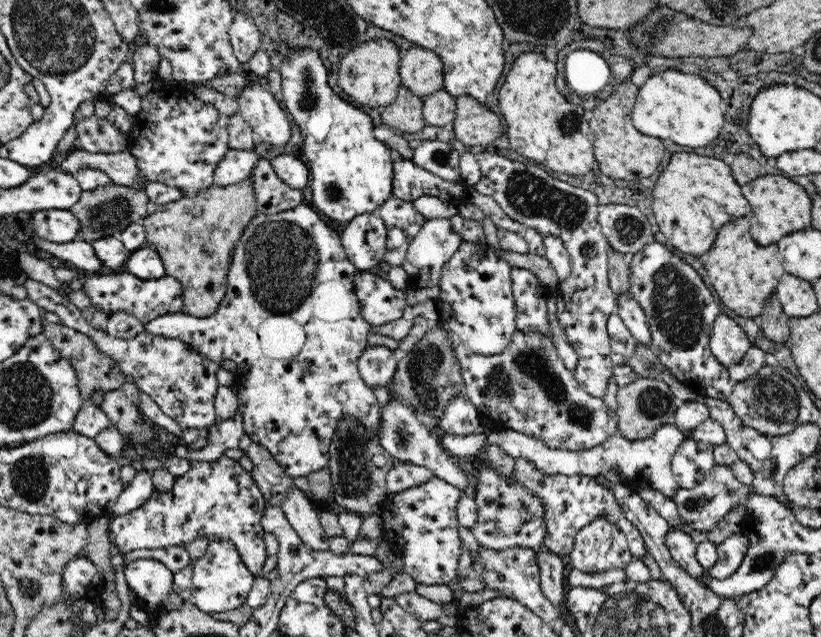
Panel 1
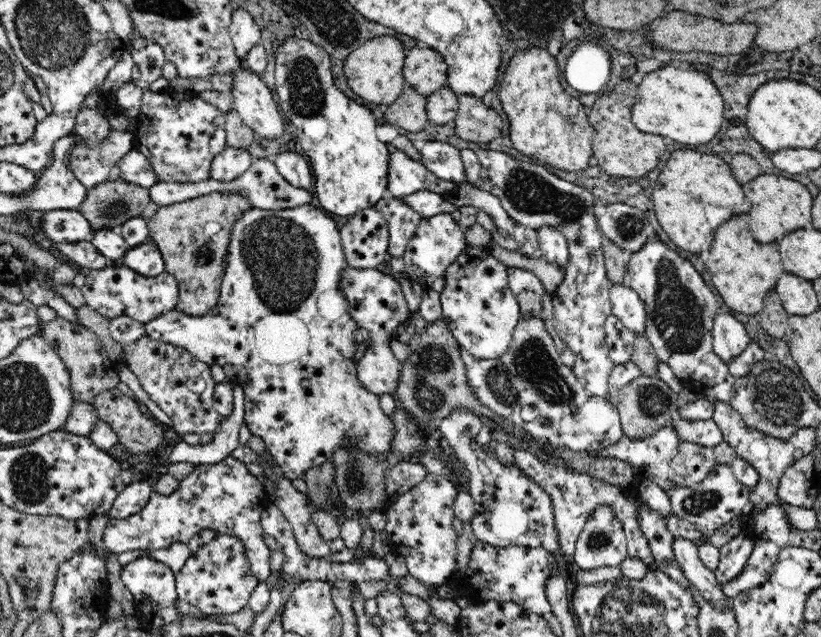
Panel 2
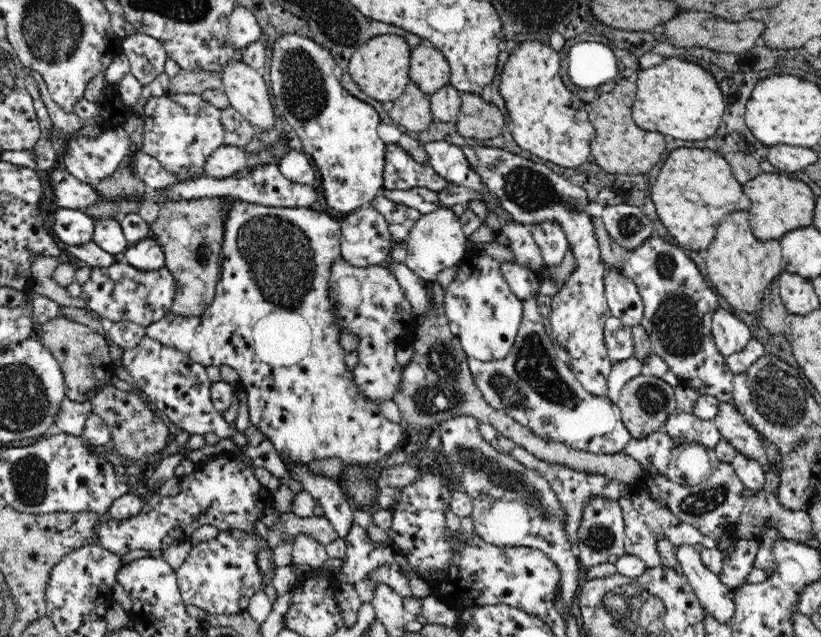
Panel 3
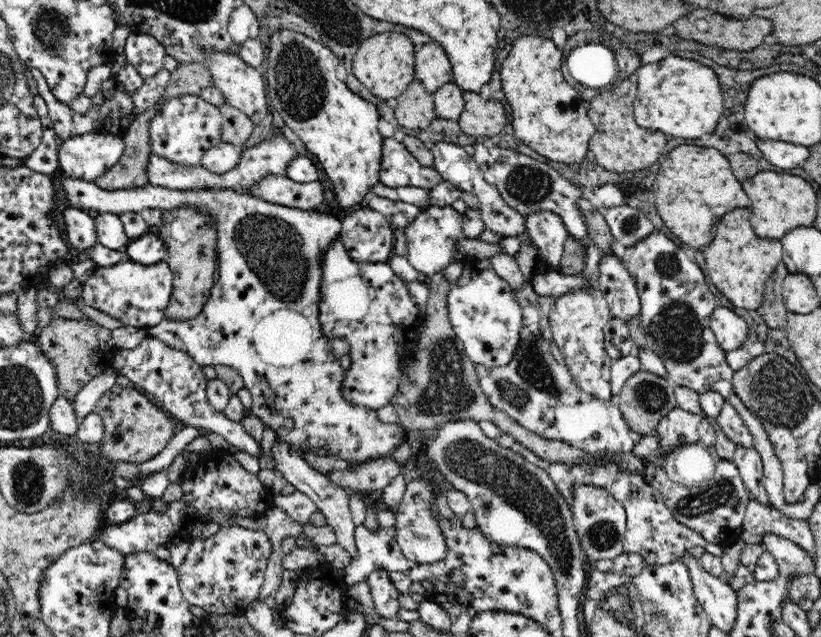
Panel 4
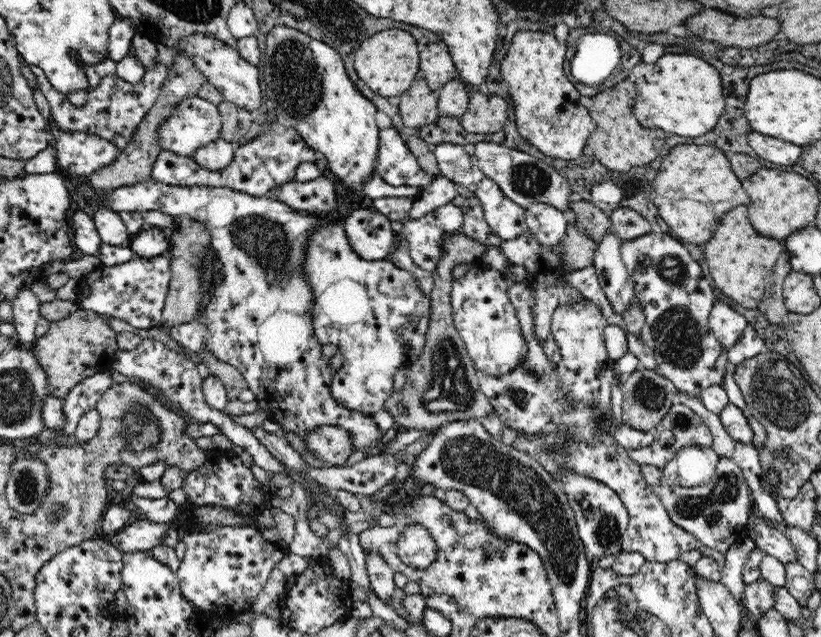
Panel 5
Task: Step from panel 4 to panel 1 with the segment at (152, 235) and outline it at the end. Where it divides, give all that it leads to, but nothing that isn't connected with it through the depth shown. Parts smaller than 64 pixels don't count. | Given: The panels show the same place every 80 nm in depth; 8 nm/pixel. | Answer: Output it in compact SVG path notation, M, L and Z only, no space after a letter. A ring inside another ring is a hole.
M149 246L133 251L126 261L124 270L144 280L156 280L166 275L160 255Z

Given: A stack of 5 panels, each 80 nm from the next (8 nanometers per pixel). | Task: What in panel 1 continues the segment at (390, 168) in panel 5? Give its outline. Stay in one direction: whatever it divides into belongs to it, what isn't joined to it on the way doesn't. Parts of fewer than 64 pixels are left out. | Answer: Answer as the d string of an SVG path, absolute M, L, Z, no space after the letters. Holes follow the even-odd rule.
M395 157L393 161L393 194L407 204L412 204L421 196L436 197L459 207L465 203L467 185L461 181L444 180L411 159Z

